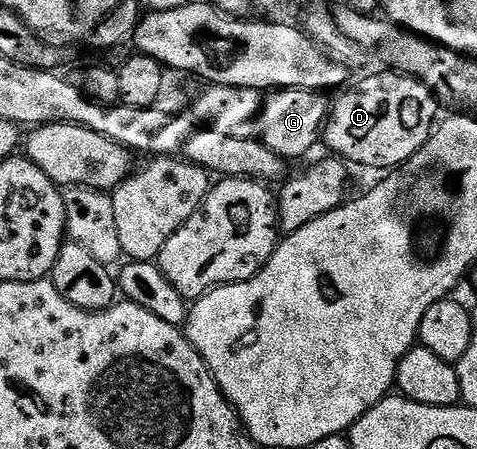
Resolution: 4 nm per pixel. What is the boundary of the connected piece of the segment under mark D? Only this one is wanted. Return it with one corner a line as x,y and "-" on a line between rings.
383,73
387,74
371,74
361,79
330,103
321,142
334,157
352,167
376,166
387,172
409,161
431,139
431,131
437,125
435,113
440,113
441,107
434,92
423,82
407,74

